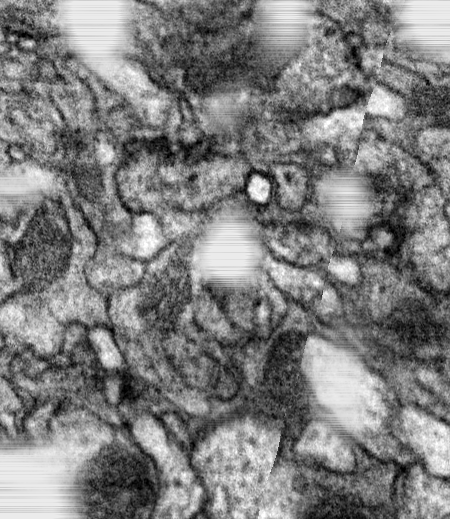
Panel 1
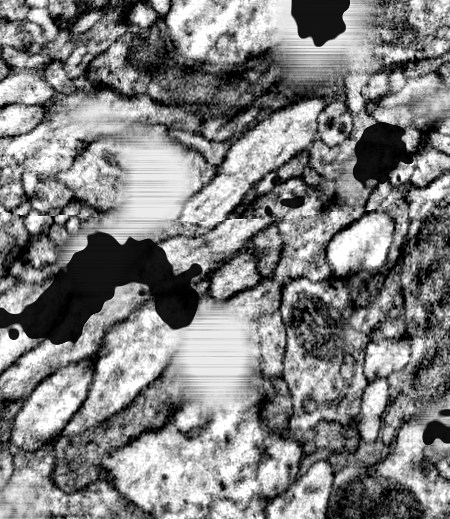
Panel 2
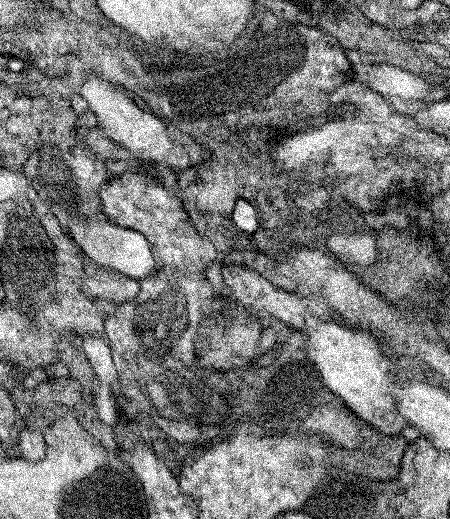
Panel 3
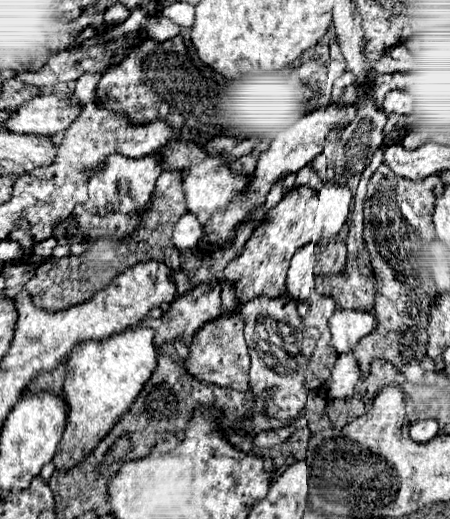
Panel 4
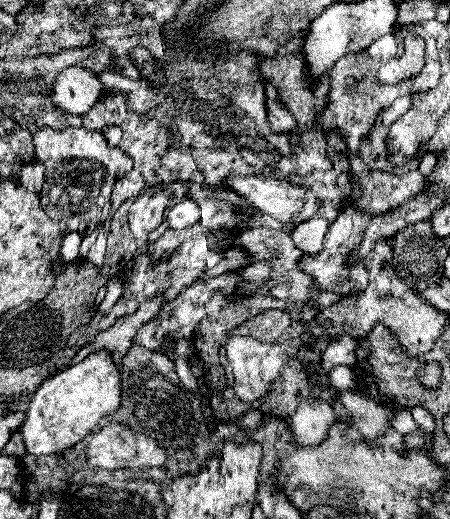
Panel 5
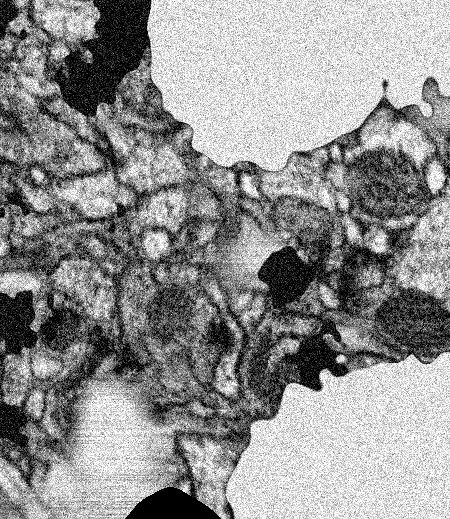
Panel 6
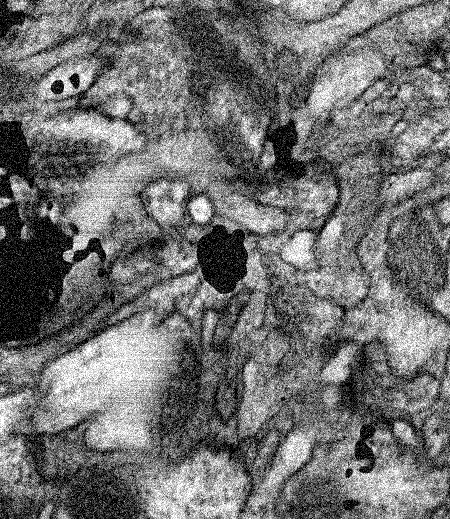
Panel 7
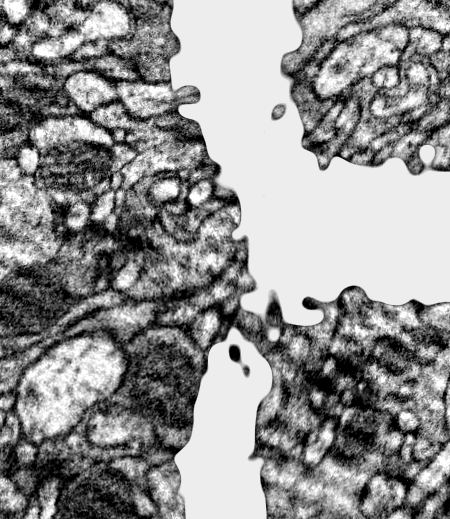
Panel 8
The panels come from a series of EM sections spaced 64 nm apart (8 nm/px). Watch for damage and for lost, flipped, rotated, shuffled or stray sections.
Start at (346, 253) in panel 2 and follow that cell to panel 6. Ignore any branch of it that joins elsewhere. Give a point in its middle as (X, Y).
(156, 245)

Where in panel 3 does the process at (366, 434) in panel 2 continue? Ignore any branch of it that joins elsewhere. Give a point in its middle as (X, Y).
(106, 405)

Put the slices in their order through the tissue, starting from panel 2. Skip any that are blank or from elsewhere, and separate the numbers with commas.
2, 4, 3, 1, 7, 5, 8, 6

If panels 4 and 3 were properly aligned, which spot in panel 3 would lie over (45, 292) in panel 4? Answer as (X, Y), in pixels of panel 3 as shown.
(412, 279)

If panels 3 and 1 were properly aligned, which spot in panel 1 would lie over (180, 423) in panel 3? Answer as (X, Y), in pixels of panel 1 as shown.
(189, 396)

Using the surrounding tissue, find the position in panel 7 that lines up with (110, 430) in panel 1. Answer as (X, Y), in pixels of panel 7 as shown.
(332, 449)

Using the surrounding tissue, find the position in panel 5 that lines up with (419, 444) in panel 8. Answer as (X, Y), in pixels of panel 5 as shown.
(440, 443)

